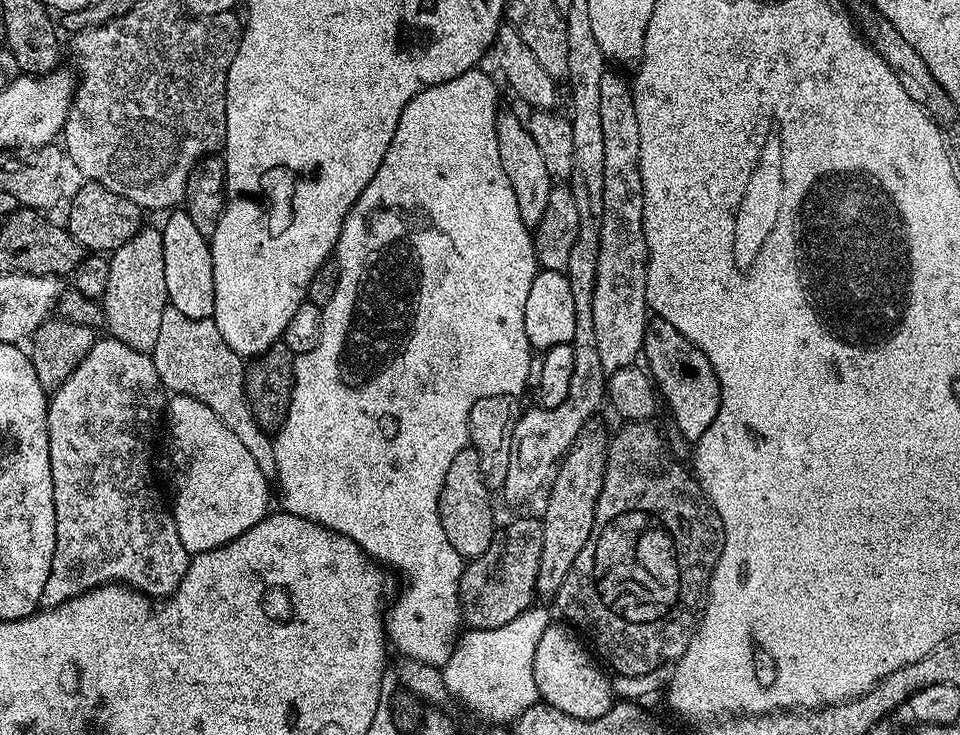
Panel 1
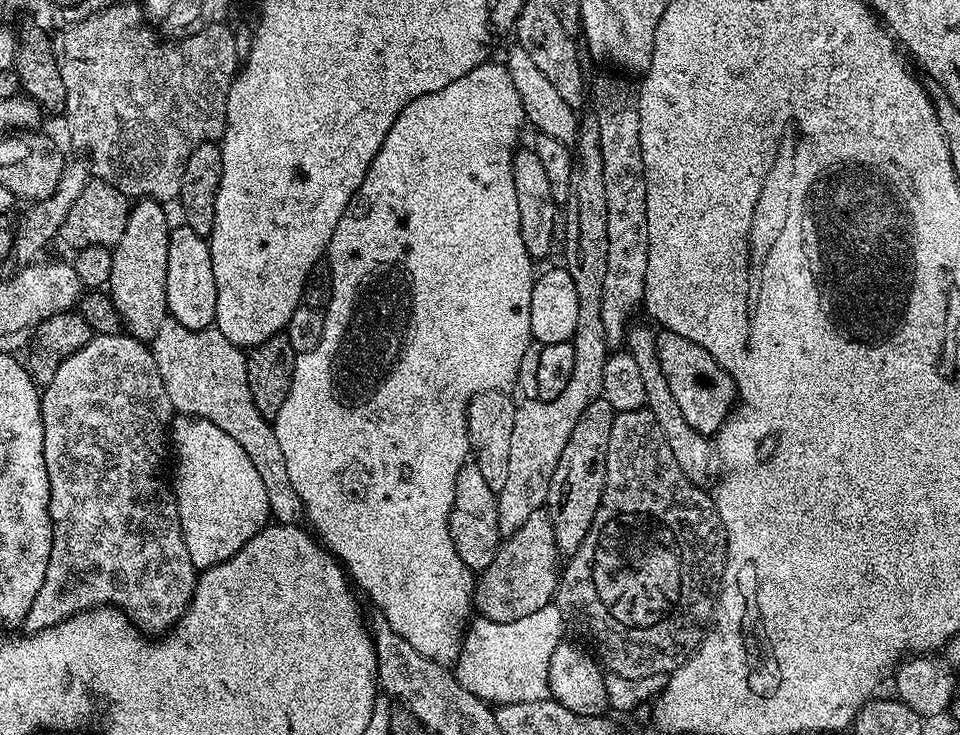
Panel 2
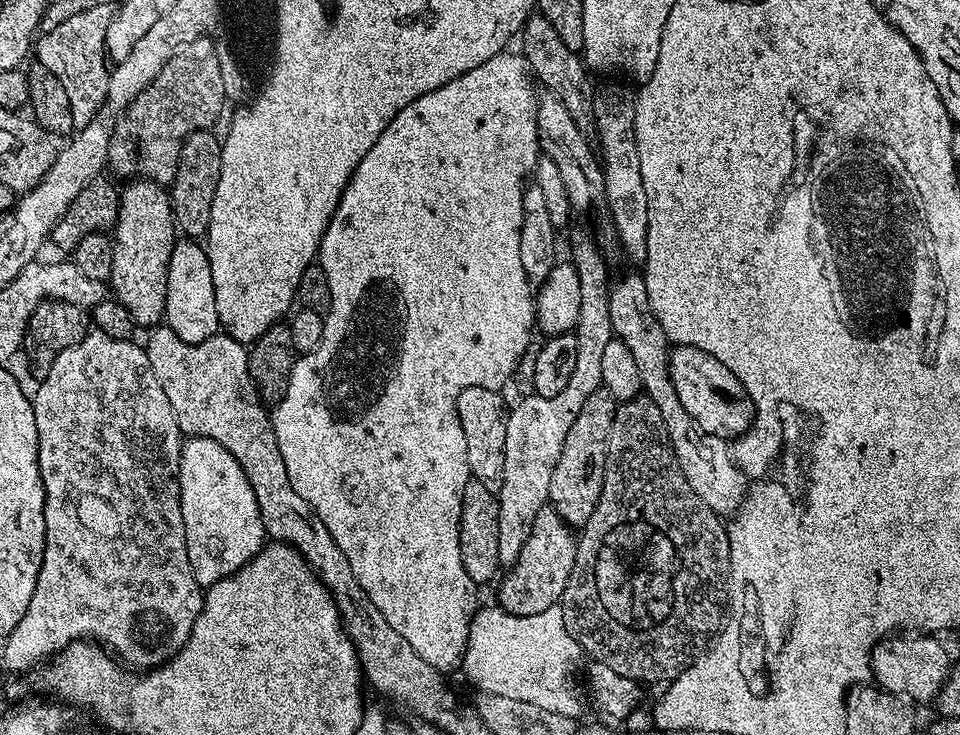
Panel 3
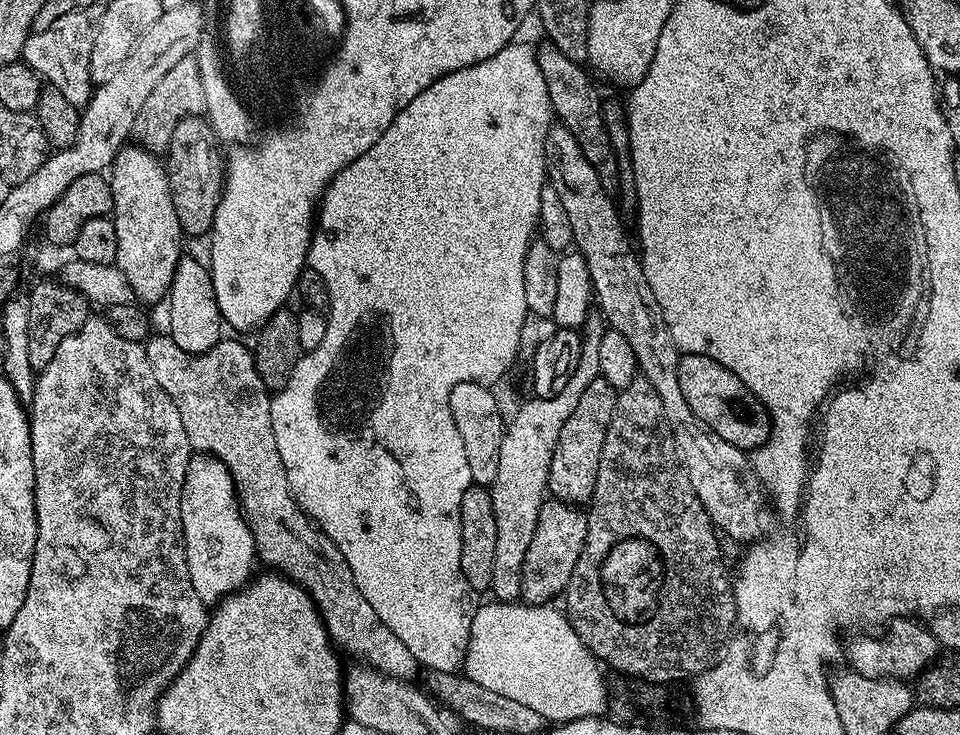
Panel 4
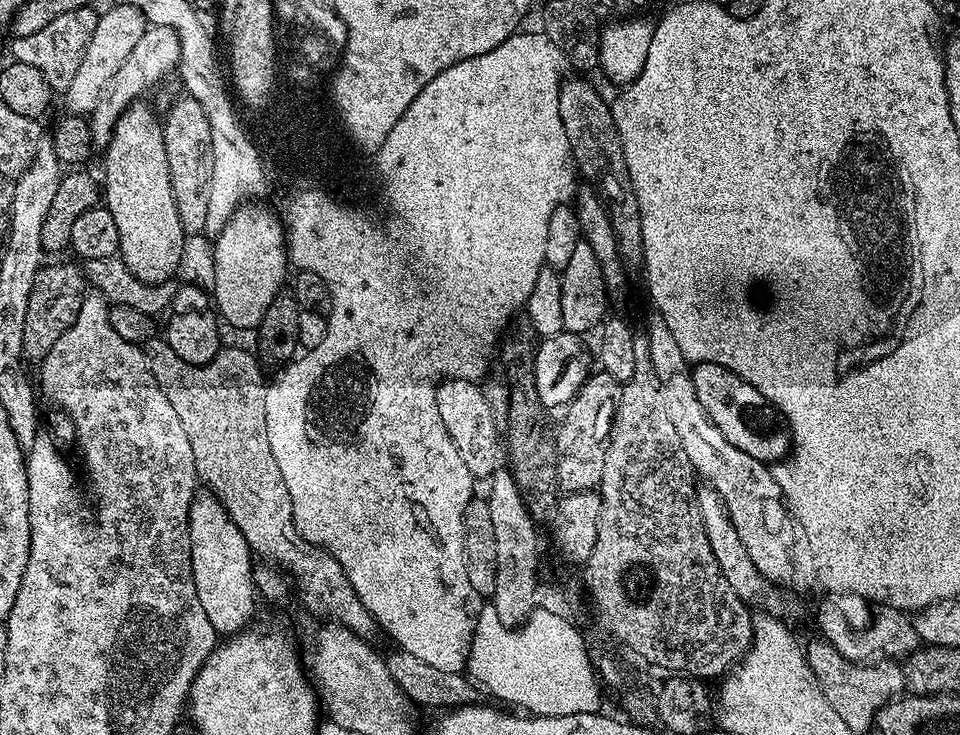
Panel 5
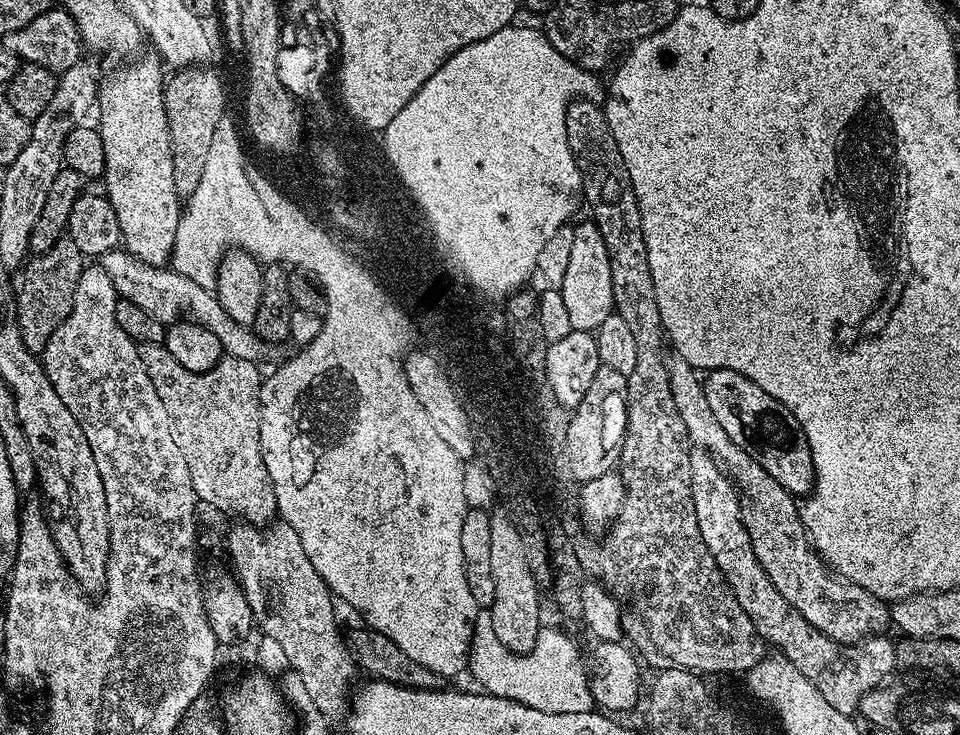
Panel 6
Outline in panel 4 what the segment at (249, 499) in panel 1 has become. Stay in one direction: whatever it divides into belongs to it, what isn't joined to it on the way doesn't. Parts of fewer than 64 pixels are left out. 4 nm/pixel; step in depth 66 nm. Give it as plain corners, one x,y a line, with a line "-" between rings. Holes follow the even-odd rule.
193,455
188,462
180,505
190,586
194,586
205,606
215,606
248,583
253,575
252,563
258,560
254,534
250,534
248,521
240,510
236,484
227,466
214,456

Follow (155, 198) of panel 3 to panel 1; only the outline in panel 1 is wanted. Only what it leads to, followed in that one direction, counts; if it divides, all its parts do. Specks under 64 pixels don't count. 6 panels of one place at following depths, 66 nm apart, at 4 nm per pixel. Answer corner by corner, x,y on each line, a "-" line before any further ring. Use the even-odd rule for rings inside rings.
141,227
121,248
111,253
108,265
110,279
102,297
106,332
111,339
122,342
139,352
151,353
158,342
162,314
169,307
166,294
166,262
162,258
160,228

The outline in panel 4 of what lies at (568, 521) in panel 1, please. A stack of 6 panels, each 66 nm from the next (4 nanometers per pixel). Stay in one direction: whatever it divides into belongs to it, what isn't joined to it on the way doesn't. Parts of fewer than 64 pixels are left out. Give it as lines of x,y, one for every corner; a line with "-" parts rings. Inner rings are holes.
602,379
590,382
590,386
586,386
586,394
578,398
574,414
566,418
566,426
562,426
562,434
558,434
558,446
554,446
554,458
548,471
548,490
555,499
573,506
584,506
591,501
617,395
617,389
612,388
610,382

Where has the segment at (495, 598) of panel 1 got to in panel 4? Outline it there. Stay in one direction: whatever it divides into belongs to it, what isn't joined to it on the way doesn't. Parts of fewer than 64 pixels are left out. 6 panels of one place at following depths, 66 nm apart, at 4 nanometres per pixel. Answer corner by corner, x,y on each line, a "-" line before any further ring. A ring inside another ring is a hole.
555,498
545,499
542,510
538,514
538,526
534,530
534,538
530,538
530,550
526,550
526,562
522,570
522,590
520,595
525,604
551,605
556,595
563,593
574,574
574,566
578,566
578,558
584,549
588,533
587,515
579,507
567,504

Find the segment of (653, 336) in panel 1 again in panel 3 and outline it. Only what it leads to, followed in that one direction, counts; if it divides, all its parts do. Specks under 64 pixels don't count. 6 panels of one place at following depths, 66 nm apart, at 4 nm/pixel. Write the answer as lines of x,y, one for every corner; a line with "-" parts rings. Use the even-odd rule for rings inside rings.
676,344
670,351
670,378
686,414
694,418
696,425
707,436
731,441
745,435
752,427
754,405
750,394
746,394
742,382
734,378
734,374
726,370
722,362
718,362
716,356
706,354
706,350
698,346

